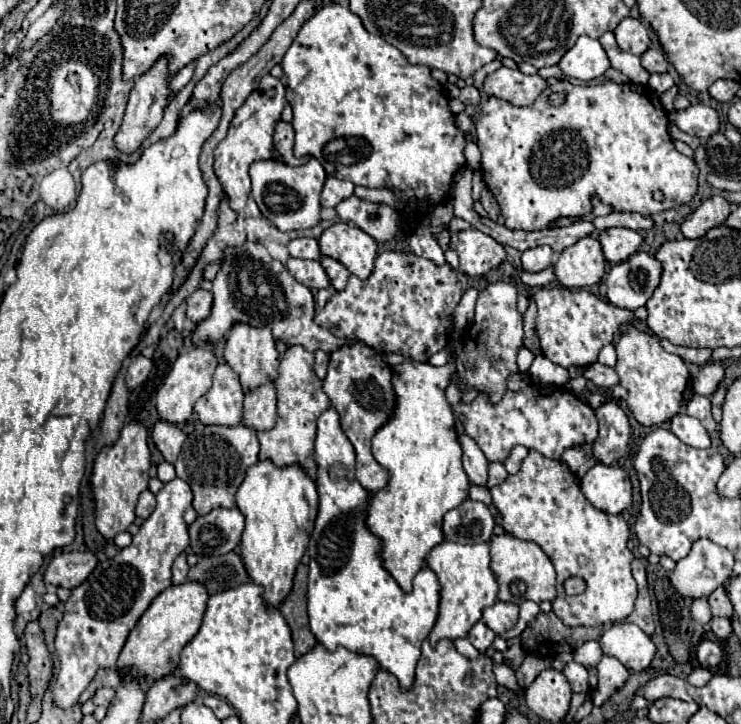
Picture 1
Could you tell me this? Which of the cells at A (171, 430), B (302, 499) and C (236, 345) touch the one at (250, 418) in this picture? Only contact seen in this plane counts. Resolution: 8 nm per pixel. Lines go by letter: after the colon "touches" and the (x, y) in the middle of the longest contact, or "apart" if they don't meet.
A: apart
B: apart
C: touches (258, 387)

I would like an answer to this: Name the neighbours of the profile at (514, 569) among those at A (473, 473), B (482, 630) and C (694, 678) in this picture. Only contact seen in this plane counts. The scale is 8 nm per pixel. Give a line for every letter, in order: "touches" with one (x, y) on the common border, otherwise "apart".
A: apart
B: apart
C: apart

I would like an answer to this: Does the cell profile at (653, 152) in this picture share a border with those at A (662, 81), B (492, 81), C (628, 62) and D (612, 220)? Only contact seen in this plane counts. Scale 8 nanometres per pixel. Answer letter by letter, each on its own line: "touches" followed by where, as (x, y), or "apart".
A: touches (653, 89)
B: touches (517, 104)
C: touches (637, 84)
D: touches (633, 211)

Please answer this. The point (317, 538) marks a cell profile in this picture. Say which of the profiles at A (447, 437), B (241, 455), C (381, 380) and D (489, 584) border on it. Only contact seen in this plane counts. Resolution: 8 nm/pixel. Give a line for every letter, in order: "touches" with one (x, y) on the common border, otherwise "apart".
A: touches (382, 555)
B: apart
C: touches (354, 451)
D: touches (439, 595)

